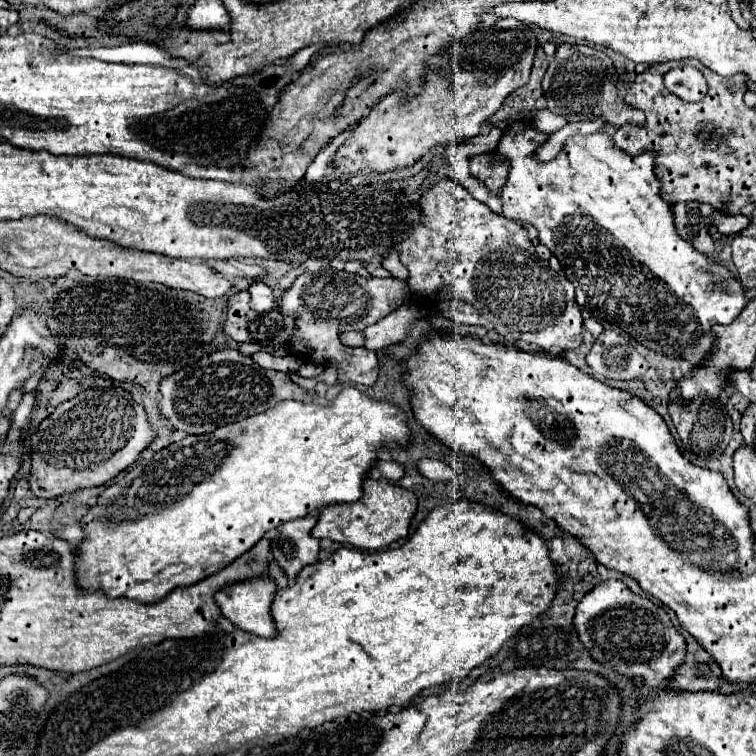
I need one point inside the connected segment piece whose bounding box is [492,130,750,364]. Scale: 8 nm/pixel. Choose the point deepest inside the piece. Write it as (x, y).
(599, 210)

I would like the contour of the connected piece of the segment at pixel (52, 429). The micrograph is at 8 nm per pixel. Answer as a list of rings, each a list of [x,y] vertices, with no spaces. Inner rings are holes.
[[[120,386],[90,388],[62,402],[30,436],[30,488],[40,498],[54,498],[80,488],[100,486],[128,466],[156,440],[148,414]]]

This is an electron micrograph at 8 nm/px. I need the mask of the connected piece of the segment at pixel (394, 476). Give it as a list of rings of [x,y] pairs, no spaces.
[[[380,460],[380,464],[376,464],[376,468],[382,472],[382,476],[390,482],[398,482],[402,476],[404,476],[404,468],[398,464],[398,462],[384,462]]]

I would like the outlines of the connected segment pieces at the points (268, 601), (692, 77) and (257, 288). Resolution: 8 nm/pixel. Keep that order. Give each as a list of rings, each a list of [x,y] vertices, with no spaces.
[[[256,578],[228,586],[216,594],[220,612],[244,632],[274,638],[278,630],[272,620],[272,600],[276,596],[274,580]]]
[[[694,66],[672,68],[664,76],[664,84],[672,94],[676,94],[686,102],[700,102],[708,92],[708,84],[702,72],[698,72],[698,68]]]
[[[260,280],[254,282],[248,292],[250,292],[250,296],[252,296],[250,304],[252,304],[252,308],[258,310],[258,312],[270,312],[270,310],[274,310],[274,308],[278,306],[278,302],[276,302],[276,298],[274,298],[274,290],[272,290],[268,284],[260,282]]]

